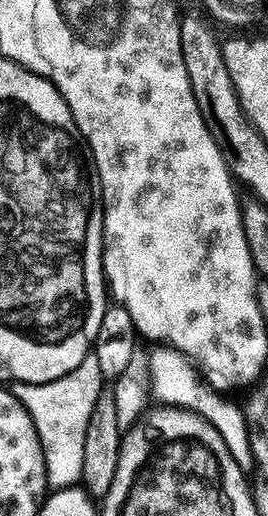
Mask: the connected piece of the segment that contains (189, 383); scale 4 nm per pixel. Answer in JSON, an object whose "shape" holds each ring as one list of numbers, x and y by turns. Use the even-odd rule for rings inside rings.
{"shape":[[155,347,150,350,148,367,151,372,151,390,154,400,167,407,188,409,200,413,221,439,225,439,225,447,229,447,229,455,233,455,235,462,245,471,252,468,251,444,247,430,247,415,222,394,216,393,200,376,194,365,188,361,185,354,170,347]]}

